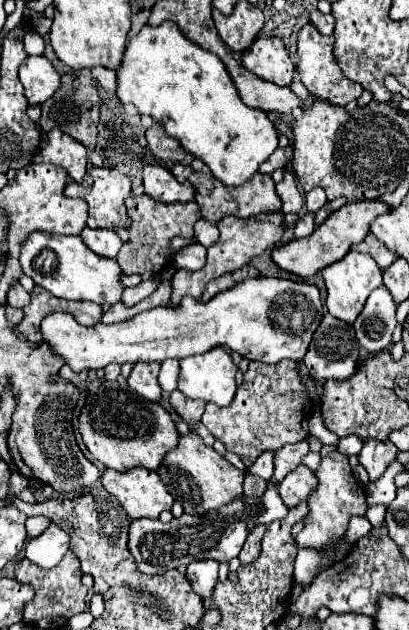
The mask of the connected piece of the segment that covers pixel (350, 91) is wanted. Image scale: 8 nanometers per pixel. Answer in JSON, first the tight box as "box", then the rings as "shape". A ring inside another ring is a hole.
{"box":[298,23,362,107],"shape":[[[308,23],[300,29],[298,33],[298,73],[300,73],[300,79],[302,83],[306,85],[306,89],[318,97],[318,99],[324,99],[332,105],[340,105],[340,107],[346,107],[350,101],[358,99],[362,95],[362,85],[356,83],[356,81],[350,81],[342,69],[338,67],[334,55],[332,55],[332,45],[334,45],[334,37],[324,37],[322,33],[318,33],[318,29]]]}

